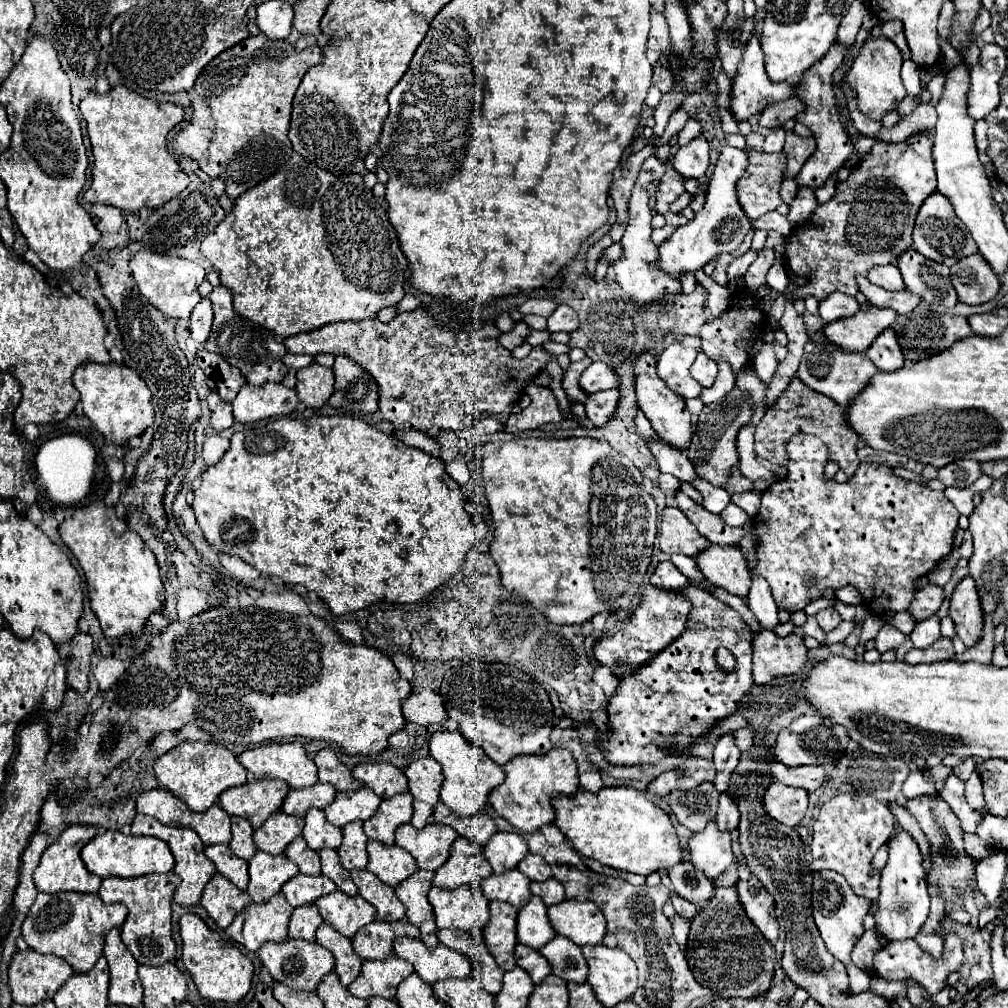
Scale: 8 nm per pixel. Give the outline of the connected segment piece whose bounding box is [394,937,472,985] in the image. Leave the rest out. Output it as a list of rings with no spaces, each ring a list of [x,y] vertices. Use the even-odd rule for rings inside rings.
[[[398,937],[394,941],[394,953],[400,959],[410,961],[416,973],[430,985],[448,977],[468,977],[472,971],[470,959],[466,955],[448,949],[442,943],[436,947],[426,947],[420,939]]]

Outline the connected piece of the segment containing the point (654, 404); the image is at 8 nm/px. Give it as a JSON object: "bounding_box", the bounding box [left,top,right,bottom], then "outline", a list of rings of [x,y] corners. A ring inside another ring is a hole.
{"bounding_box":[636,353,694,449],"outline":[[[642,353],[636,361],[636,395],[638,395],[638,405],[644,411],[646,419],[650,421],[652,429],[660,435],[664,443],[668,443],[674,449],[688,449],[690,439],[694,435],[692,423],[690,423],[690,413],[684,405],[684,399],[680,399],[674,391],[666,387],[666,383],[656,375],[656,357],[650,353]]]}

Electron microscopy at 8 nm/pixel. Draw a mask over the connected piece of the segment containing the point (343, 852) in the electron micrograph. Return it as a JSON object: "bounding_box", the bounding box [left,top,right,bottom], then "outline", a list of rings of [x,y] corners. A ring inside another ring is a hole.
{"bounding_box":[336,821,368,869],"outline":[[[352,821],[344,829],[344,839],[342,845],[336,849],[340,855],[340,863],[344,869],[364,869],[368,863],[368,853],[366,853],[366,841],[368,837],[362,831],[362,821]]]}

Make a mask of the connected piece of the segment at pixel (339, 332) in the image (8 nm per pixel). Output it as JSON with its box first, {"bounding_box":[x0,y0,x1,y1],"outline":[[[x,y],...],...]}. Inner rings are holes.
{"bounding_box":[284,309,552,431],"outline":[[[414,309],[410,313],[396,315],[390,323],[382,323],[378,319],[366,321],[342,321],[330,323],[312,333],[298,333],[284,339],[284,345],[290,353],[334,353],[348,355],[352,361],[360,363],[376,383],[380,385],[380,413],[384,421],[394,423],[398,431],[430,431],[430,429],[468,429],[474,425],[480,415],[480,405],[484,401],[488,415],[508,415],[516,399],[524,393],[526,385],[534,381],[534,377],[544,369],[544,363],[552,357],[542,347],[534,347],[528,357],[514,359],[510,351],[502,349],[496,339],[475,341],[465,330],[438,327],[434,319],[424,309]]]}

